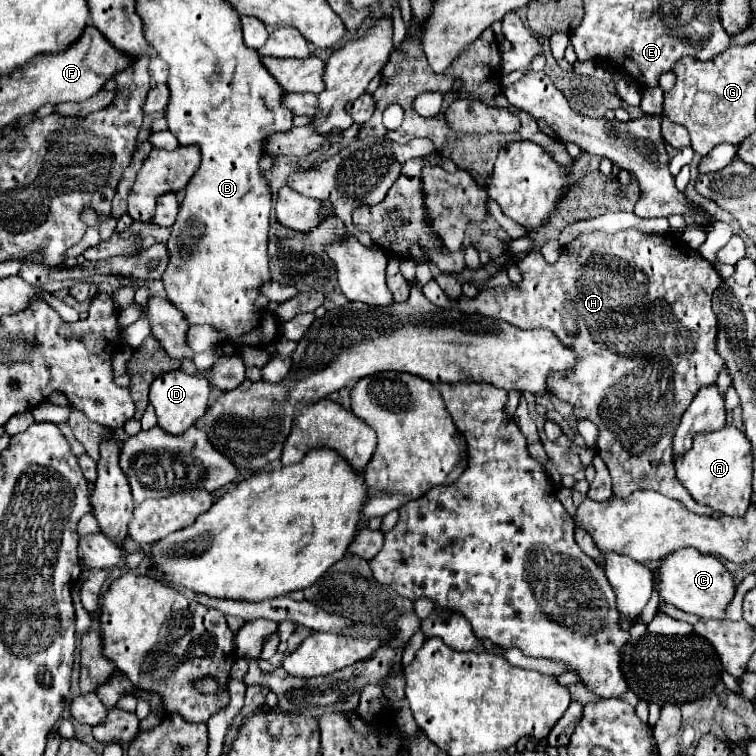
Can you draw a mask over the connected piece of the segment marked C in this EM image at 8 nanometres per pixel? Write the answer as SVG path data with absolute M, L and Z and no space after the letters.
M692 547L678 549L664 557L664 565L660 569L660 585L658 595L662 601L682 609L686 613L694 613L698 617L708 619L726 619L726 609L732 603L736 593L734 575L712 555L702 555Z

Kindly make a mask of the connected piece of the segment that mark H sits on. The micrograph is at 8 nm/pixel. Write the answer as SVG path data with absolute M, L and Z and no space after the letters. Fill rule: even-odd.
M630 229L614 235L604 231L580 233L562 249L560 259L554 265L546 263L544 257L532 249L518 259L518 267L522 273L520 283L480 291L474 299L462 297L452 301L434 279L428 281L422 291L428 301L442 309L458 309L470 315L480 313L520 329L550 329L564 347L576 353L576 365L570 371L550 373L546 385L554 397L574 407L576 417L590 419L598 427L600 435L596 449L610 471L616 497L652 489L680 501L696 515L722 517L720 511L712 511L688 495L676 477L672 461L672 435L682 413L702 387L716 383L718 371L724 365L714 347L718 327L710 299L714 289L722 283L714 265L680 239Z

